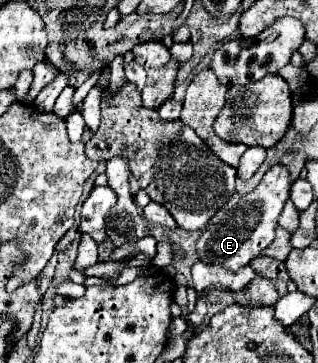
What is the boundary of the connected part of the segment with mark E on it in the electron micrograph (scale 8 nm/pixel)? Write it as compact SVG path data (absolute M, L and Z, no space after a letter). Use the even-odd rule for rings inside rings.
M274 164L260 184L246 196L240 198L238 206L226 214L226 218L218 224L210 224L196 242L196 252L200 262L212 266L224 266L230 272L240 270L242 266L250 264L264 248L270 246L274 240L274 232L278 226L278 218L282 208L290 196L290 178L288 170L280 164Z

